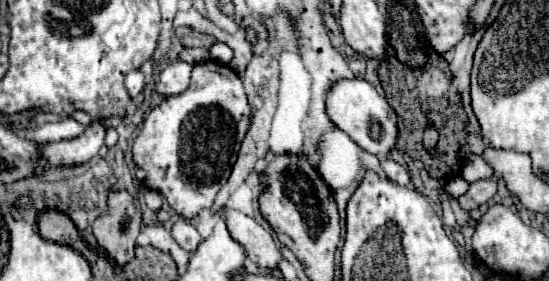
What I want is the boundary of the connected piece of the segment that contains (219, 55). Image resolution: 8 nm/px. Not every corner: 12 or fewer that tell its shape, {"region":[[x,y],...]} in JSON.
{"region":[[216,42],[210,58],[222,64],[232,60],[232,50]]}

